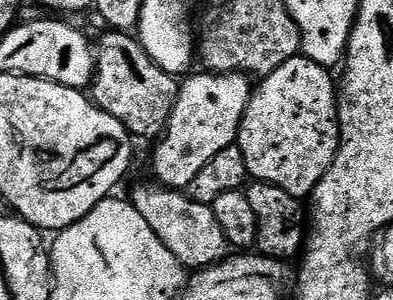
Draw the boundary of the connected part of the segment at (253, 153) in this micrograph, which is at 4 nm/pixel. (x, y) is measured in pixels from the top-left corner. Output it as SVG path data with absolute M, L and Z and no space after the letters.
M298 57L279 65L269 75L256 84L250 94L249 104L237 131L236 146L243 149L243 157L247 161L250 176L258 183L279 185L279 189L287 189L287 193L298 197L312 196L321 178L331 169L341 146L341 123L337 119L339 91L330 72L324 67L315 65L315 61Z

